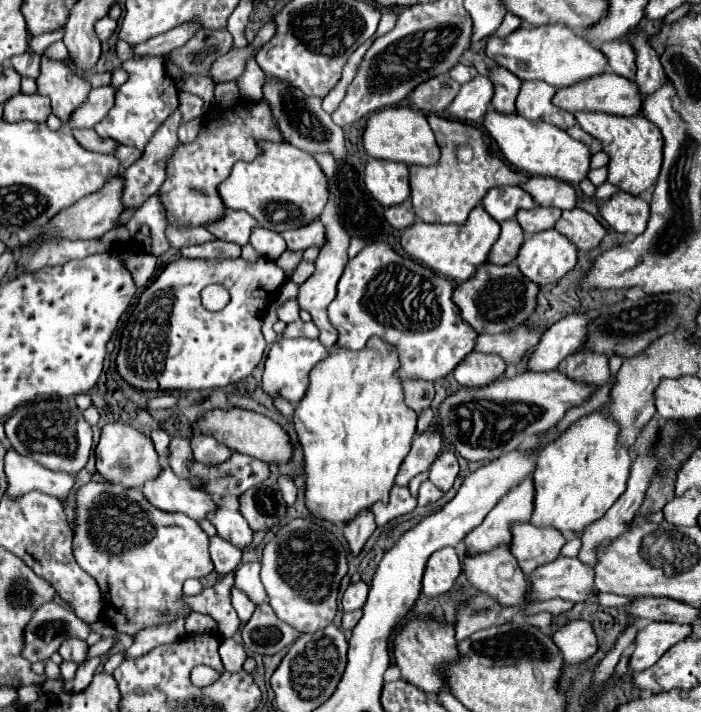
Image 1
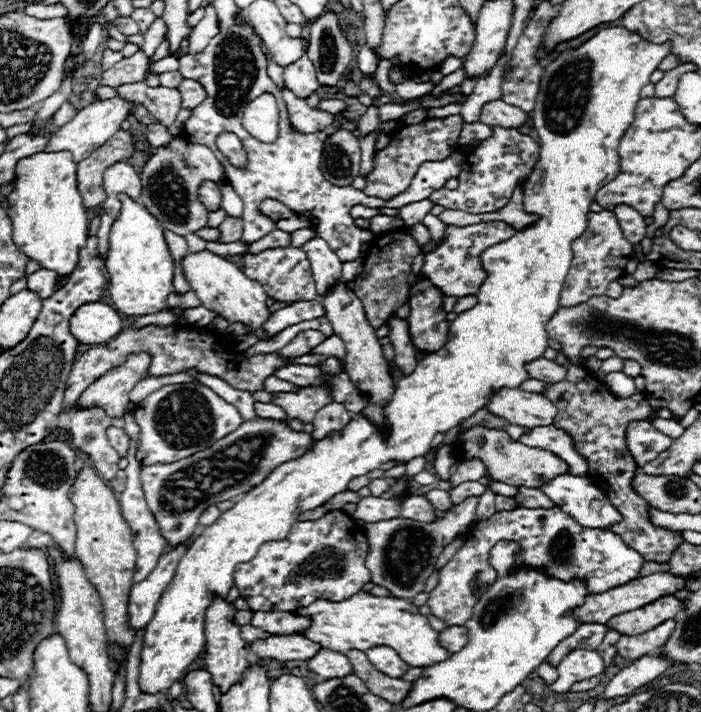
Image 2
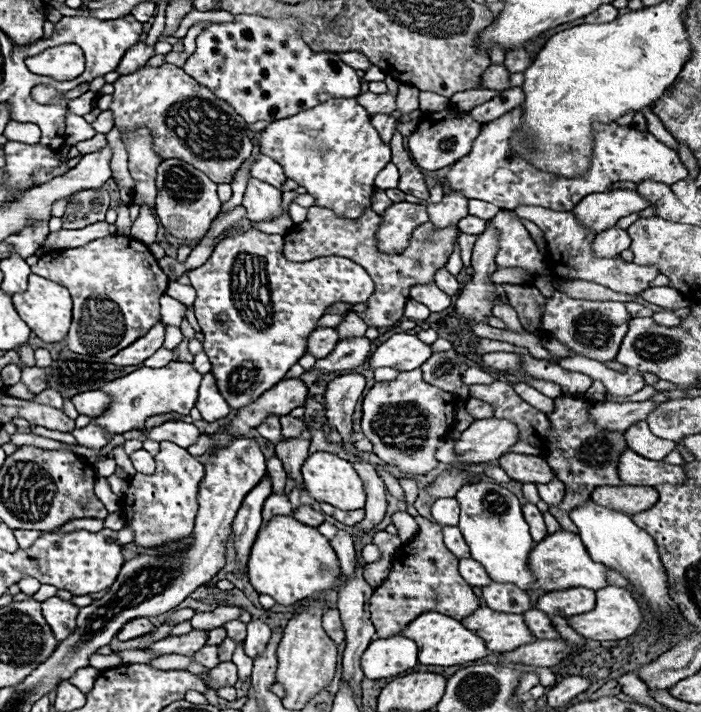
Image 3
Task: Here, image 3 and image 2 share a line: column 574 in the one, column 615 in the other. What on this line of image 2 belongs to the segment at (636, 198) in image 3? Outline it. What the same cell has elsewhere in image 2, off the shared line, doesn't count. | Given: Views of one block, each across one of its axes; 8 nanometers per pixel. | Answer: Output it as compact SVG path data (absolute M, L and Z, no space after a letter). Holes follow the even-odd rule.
M620 204L612 210L616 214L616 220L624 232L624 236L628 240L632 240L632 244L640 244L642 238L646 238L646 222L644 216L640 216L634 208Z

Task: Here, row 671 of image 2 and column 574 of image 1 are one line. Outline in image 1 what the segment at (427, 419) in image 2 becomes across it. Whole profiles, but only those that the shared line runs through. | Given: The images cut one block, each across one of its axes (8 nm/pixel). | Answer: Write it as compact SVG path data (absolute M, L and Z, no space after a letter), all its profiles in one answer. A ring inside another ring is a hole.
M488 110L484 118L484 128L490 132L490 136L498 142L504 158L516 168L530 176L550 176L556 180L562 180L570 186L578 186L590 172L590 150L586 144L570 138L564 130L558 126L546 124L546 122L532 122L518 114L498 114L494 110Z

